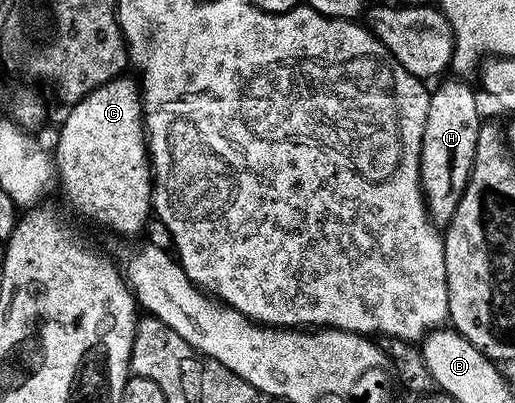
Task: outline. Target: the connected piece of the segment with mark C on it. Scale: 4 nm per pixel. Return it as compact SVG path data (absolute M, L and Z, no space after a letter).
M127 79L110 80L70 105L71 113L64 118L59 141L53 147L53 159L64 198L80 208L85 219L111 232L135 236L146 229L153 216L153 177L143 127L141 88Z

